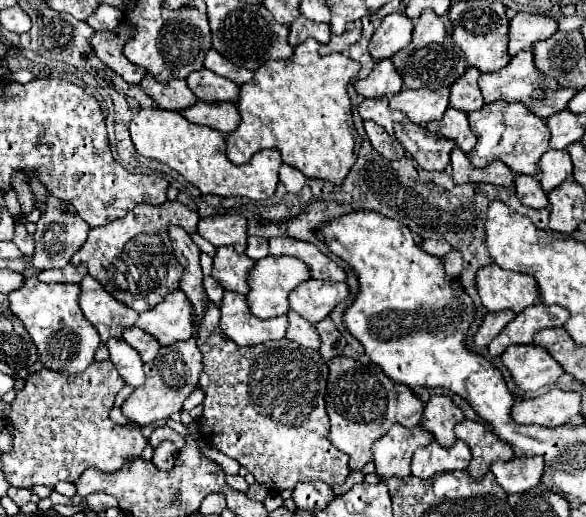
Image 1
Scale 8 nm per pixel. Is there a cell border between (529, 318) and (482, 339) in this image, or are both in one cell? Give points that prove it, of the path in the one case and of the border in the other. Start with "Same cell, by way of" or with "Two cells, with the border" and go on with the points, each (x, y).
Two cells, with the border (487, 347), (498, 335), (501, 335), (504, 327), (507, 327), (508, 323), (511, 323), (517, 314)

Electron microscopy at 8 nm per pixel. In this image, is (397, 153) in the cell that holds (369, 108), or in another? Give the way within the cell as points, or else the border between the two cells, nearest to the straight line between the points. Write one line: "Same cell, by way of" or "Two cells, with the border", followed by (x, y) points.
Two cells, with the border (363, 121), (374, 121), (374, 123), (377, 123), (378, 125), (380, 125), (380, 127), (383, 127), (388, 132), (388, 135), (394, 136)

